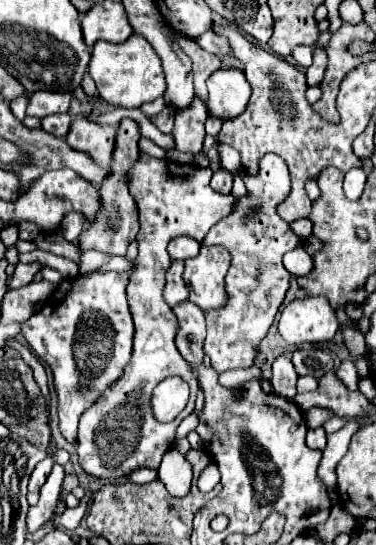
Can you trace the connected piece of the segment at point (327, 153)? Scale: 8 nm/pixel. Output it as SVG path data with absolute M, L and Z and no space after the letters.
M220 24L212 26L212 32L224 36L230 42L230 50L242 62L246 80L252 86L252 96L246 104L246 110L240 116L230 118L222 124L218 142L228 144L240 152L246 172L256 172L258 158L262 158L266 152L278 154L288 164L291 192L276 207L277 213L288 223L306 218L312 210L312 200L306 194L306 180L318 178L320 172L330 166L344 173L354 166L360 166L360 158L352 152L354 136L346 136L346 130L342 126L330 124L314 112L314 108L306 100L308 84L304 72L296 70L290 62L276 58L274 54L256 46L242 32L238 32L238 28Z

